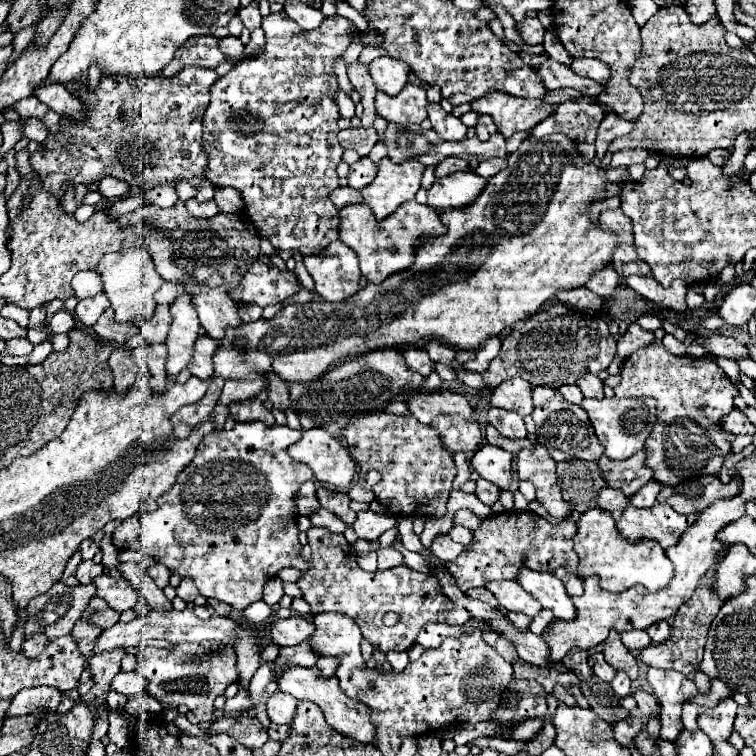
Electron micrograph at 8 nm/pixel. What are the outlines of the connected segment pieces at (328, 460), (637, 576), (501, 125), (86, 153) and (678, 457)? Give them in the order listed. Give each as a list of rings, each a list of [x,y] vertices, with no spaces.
[[[323,428],[305,430],[303,438],[289,448],[289,454],[307,464],[319,482],[345,488],[355,476],[355,460],[347,448]]]
[[[591,508],[583,512],[577,520],[577,534],[573,536],[573,548],[579,556],[577,574],[581,578],[599,576],[599,586],[611,592],[621,592],[631,588],[633,584],[643,584],[647,592],[657,592],[667,586],[673,578],[673,564],[665,556],[663,548],[651,540],[641,540],[637,544],[629,544],[619,536],[615,520],[609,512]]]
[[[491,92],[471,102],[473,112],[489,114],[505,138],[511,138],[519,130],[531,130],[535,124],[551,116],[555,106],[557,104],[547,104],[541,98],[515,98],[503,92]]]
[[[189,66],[183,68],[173,78],[159,76],[103,76],[99,86],[93,90],[87,80],[79,82],[77,98],[83,100],[83,108],[87,108],[87,124],[71,124],[67,116],[61,116],[61,130],[57,134],[49,134],[41,144],[41,150],[31,154],[31,166],[39,174],[47,192],[57,198],[63,198],[63,182],[71,180],[73,184],[89,184],[99,182],[107,176],[127,182],[129,186],[145,186],[145,184],[175,184],[179,180],[189,180],[195,188],[203,184],[207,170],[207,154],[201,146],[201,120],[209,104],[211,84],[217,80],[217,72],[213,68]]]
[[[647,344],[623,362],[621,376],[621,384],[615,388],[617,398],[649,396],[657,402],[655,428],[647,444],[643,444],[653,480],[663,486],[677,486],[689,478],[715,476],[735,440],[733,434],[719,426],[719,420],[733,410],[733,398],[739,394],[723,370],[705,356],[679,358],[661,344]]]

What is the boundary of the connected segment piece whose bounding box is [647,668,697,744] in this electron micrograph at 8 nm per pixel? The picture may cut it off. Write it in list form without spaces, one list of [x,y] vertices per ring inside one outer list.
[[[649,668],[647,680],[659,700],[663,720],[661,720],[661,738],[675,744],[675,736],[683,730],[681,710],[687,700],[697,696],[697,688],[681,672],[675,670],[655,670]]]

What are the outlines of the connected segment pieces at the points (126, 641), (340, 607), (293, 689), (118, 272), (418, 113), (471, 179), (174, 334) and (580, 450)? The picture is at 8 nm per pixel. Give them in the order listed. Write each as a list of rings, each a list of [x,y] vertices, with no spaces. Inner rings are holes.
[[[167,610],[167,612],[151,612],[145,618],[135,618],[127,624],[117,622],[115,626],[111,626],[109,630],[105,630],[95,646],[95,654],[97,652],[105,652],[105,650],[113,650],[113,648],[123,648],[123,646],[139,646],[143,640],[149,638],[161,638],[167,642],[203,642],[203,640],[219,640],[219,642],[227,642],[227,644],[235,644],[237,636],[235,636],[235,628],[237,622],[235,620],[227,620],[221,616],[211,616],[209,620],[199,620],[195,616],[193,610]]]
[[[313,526],[307,532],[307,538],[313,550],[313,558],[331,558],[331,568],[311,568],[297,582],[297,586],[305,594],[303,598],[313,608],[313,614],[333,610],[351,616],[361,628],[363,636],[381,652],[409,650],[415,644],[421,628],[429,622],[465,624],[471,618],[471,614],[465,608],[453,604],[441,592],[437,578],[431,574],[415,572],[405,564],[389,570],[365,572],[359,568],[355,550],[351,548],[351,544],[347,544],[343,534],[333,534],[325,528]],[[389,610],[399,614],[399,622],[393,628],[383,626],[383,616]]]
[[[287,664],[283,666],[279,672],[275,672],[275,678],[277,678],[277,684],[279,684],[279,690],[281,692],[287,692],[291,696],[295,696],[297,700],[309,700],[309,702],[315,702],[323,716],[325,716],[325,722],[335,728],[337,732],[345,734],[345,736],[351,736],[359,742],[373,742],[375,738],[375,726],[371,724],[371,714],[369,714],[369,708],[347,698],[347,694],[343,694],[343,690],[339,688],[339,682],[335,680],[335,676],[331,678],[325,678],[321,674],[321,670],[317,670],[317,666],[313,668],[303,668],[303,666],[295,666],[295,664]]]
[[[129,248],[123,252],[105,254],[99,260],[95,270],[101,276],[103,292],[107,294],[111,308],[115,310],[117,322],[127,322],[127,320],[133,320],[135,316],[143,316],[143,318],[153,316],[153,310],[155,310],[153,294],[163,286],[163,278],[155,270],[151,254],[145,248]]]
[[[407,84],[397,96],[377,92],[377,114],[395,124],[421,124],[427,118],[425,88]]]
[[[455,172],[453,176],[435,180],[433,188],[427,192],[427,204],[437,212],[465,208],[477,200],[485,186],[487,180],[475,172]]]
[[[183,294],[171,304],[171,328],[167,334],[167,384],[175,382],[175,376],[187,366],[193,356],[193,344],[199,332],[199,318],[195,306],[191,304],[191,296]]]
[[[537,386],[533,390],[533,420],[537,424],[537,442],[543,444],[555,462],[573,462],[573,460],[589,460],[589,462],[597,462],[599,456],[603,454],[603,446],[599,444],[597,436],[593,434],[591,422],[585,414],[585,410],[581,406],[573,406],[567,404],[565,410],[557,410],[555,412],[555,396],[559,396],[557,390],[551,388],[543,388]]]

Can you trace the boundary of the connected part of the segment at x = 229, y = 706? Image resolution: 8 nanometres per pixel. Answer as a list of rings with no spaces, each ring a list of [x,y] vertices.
[[[239,686],[237,696],[235,696],[235,698],[229,698],[223,710],[225,710],[225,714],[231,714],[231,712],[235,712],[235,710],[237,710],[237,712],[245,712],[245,710],[249,710],[249,708],[253,708],[253,706],[255,706],[255,702],[253,702],[249,690],[243,688],[243,686]]]

